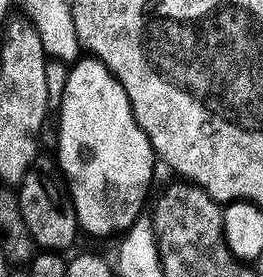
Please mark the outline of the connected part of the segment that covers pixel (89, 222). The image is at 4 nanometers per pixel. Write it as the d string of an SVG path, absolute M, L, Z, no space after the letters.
M90 55L80 56L79 60L74 62L68 68L67 82L65 83L65 95L61 99L61 107L57 110L59 118L59 143L57 146L57 165L61 170L62 180L65 182L66 188L69 190L69 196L73 207L75 208L75 218L79 220L79 228L84 234L92 233L95 237L107 237L110 233L116 235L122 234L131 228L136 221L140 220L139 213L148 204L147 192L151 189L151 180L155 177L155 165L157 166L157 158L155 152L151 150L149 139L145 135L145 131L141 131L141 127L137 123L137 119L133 119L133 111L129 99L125 95L125 91L121 87L121 83L114 77L112 73L105 67L105 63L101 63L96 57Z

